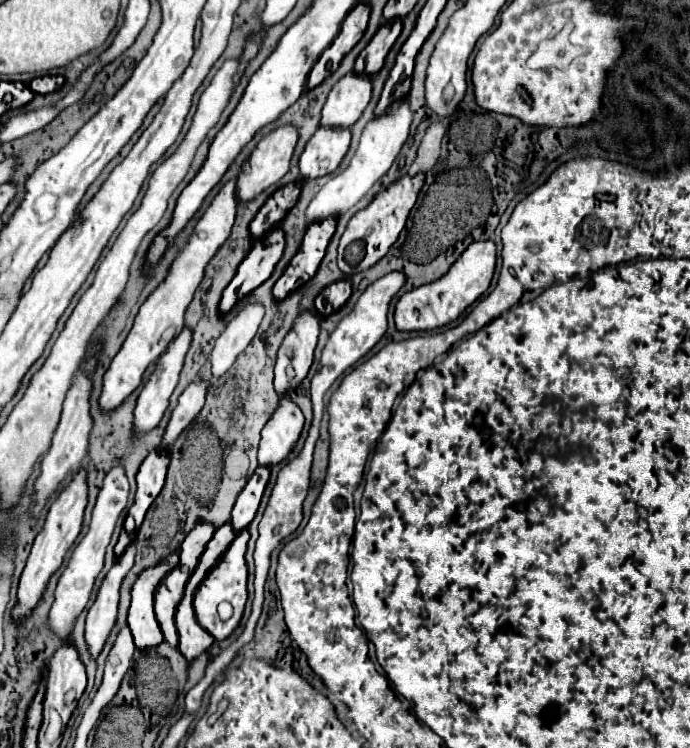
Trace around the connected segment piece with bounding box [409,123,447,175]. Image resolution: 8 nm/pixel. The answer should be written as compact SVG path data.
M435 123L435 125L431 125L427 129L427 133L425 133L425 137L421 141L417 159L413 161L413 165L409 169L409 175L427 173L427 171L431 171L437 165L439 153L441 153L441 141L443 141L445 133L447 133L447 129L441 123Z

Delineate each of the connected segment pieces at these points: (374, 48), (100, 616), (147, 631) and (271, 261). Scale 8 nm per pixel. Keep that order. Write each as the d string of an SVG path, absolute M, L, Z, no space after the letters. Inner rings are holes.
M395 21L395 23L379 27L379 31L371 39L371 43L357 57L353 73L369 75L369 77L377 75L383 69L385 59L387 59L391 47L393 47L393 43L397 41L399 35L401 35L401 21Z
M135 543L127 547L125 555L115 561L111 571L107 573L103 585L99 587L97 599L93 607L87 613L87 625L85 625L85 641L89 649L89 657L97 661L99 653L105 647L105 641L109 633L115 627L117 621L117 607L119 607L119 587L125 575L133 567L133 557L135 557Z
M173 553L167 557L165 563L143 571L131 591L131 607L129 607L129 629L133 633L135 645L139 651L145 651L149 647L157 647L157 643L163 643L161 629L157 627L155 611L153 611L153 591L157 591L161 579L169 575L169 571L177 565L179 555Z
M273 229L261 241L255 241L249 255L237 269L237 275L225 287L223 299L219 303L221 315L227 315L239 301L243 301L249 293L253 293L263 281L267 281L283 255L285 239L281 229Z

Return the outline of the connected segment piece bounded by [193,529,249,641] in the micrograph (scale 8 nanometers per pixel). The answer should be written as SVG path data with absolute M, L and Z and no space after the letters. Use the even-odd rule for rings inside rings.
M241 531L237 533L237 537L233 539L233 543L229 545L227 553L221 557L221 561L217 563L217 567L213 567L209 571L209 575L205 577L205 581L199 585L199 589L195 591L195 599L193 599L193 607L195 607L195 615L199 625L209 631L217 641L227 639L239 625L241 617L243 617L243 609L247 603L247 561L245 561L245 551L247 551L247 541L249 541L249 531ZM229 601L233 605L233 615L229 621L221 621L219 613L217 613L217 605Z

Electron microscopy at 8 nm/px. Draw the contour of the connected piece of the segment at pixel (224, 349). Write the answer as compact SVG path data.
M247 301L247 305L237 313L237 317L229 321L227 329L215 341L215 347L211 351L211 365L215 379L225 375L229 367L235 363L235 359L241 355L241 351L245 351L245 347L257 335L261 319L263 307L259 303Z

